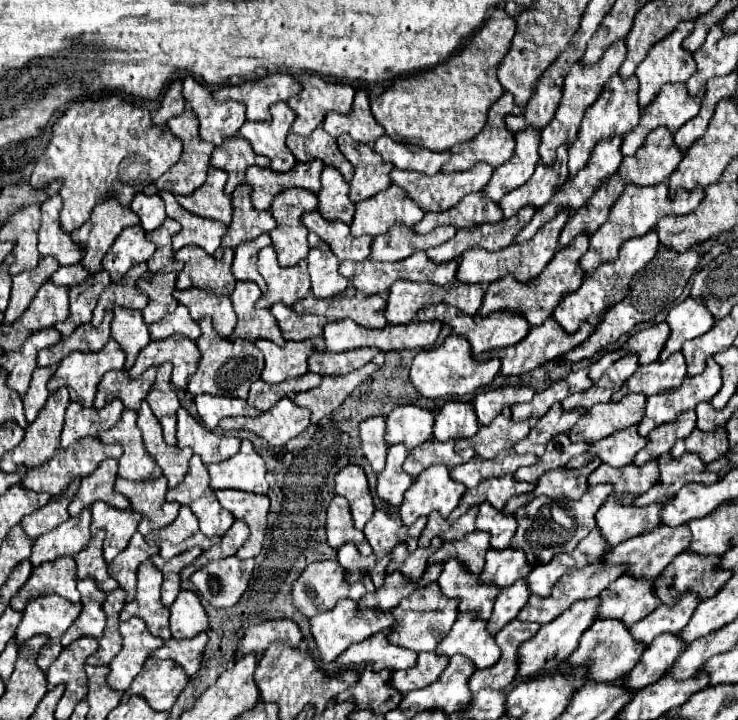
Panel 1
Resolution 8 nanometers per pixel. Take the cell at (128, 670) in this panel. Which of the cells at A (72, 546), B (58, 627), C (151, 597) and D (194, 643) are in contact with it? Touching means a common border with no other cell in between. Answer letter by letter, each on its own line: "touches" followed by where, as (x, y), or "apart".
A: apart
B: apart
C: touches (145, 625)
D: touches (156, 649)

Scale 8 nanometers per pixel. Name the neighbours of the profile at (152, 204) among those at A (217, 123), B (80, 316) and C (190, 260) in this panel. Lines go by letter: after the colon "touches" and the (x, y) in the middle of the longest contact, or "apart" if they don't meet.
A: apart
B: apart
C: apart

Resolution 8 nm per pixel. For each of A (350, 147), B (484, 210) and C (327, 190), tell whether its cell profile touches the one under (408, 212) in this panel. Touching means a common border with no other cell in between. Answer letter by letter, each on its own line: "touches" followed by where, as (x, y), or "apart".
A: touches (373, 195)
B: touches (419, 220)
C: touches (354, 213)

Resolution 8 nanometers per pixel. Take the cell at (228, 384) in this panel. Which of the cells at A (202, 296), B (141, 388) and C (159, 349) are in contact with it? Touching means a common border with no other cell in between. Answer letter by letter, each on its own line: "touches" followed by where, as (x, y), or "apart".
A: touches (213, 326)
B: apart
C: touches (196, 367)

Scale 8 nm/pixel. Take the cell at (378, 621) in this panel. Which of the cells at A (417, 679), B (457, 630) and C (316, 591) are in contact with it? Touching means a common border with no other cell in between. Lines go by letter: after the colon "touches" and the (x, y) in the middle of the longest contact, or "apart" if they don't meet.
A: apart
B: apart
C: touches (335, 606)

